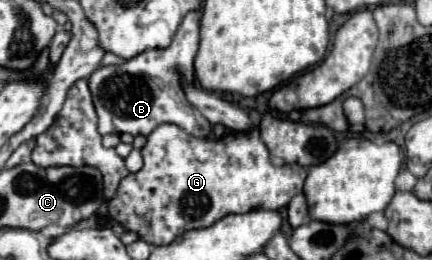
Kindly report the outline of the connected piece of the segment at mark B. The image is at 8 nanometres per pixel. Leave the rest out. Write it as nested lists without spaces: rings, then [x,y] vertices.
[[[142,55],[120,63],[96,69],[90,75],[90,91],[98,113],[98,131],[106,133],[130,133],[150,135],[162,123],[174,123],[194,137],[208,137],[212,125],[202,113],[188,103],[182,89],[182,81],[152,81],[152,59]]]

